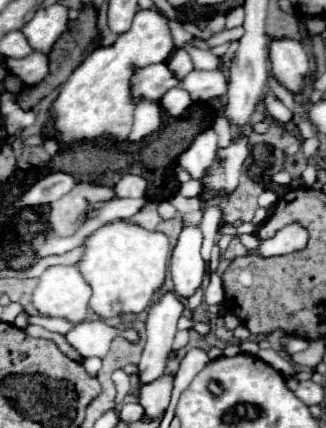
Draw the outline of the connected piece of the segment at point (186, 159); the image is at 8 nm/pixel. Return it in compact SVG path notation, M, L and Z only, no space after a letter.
M207 129L179 157L179 165L191 175L191 179L201 179L205 169L215 161L215 151L217 151L217 133L213 129Z

